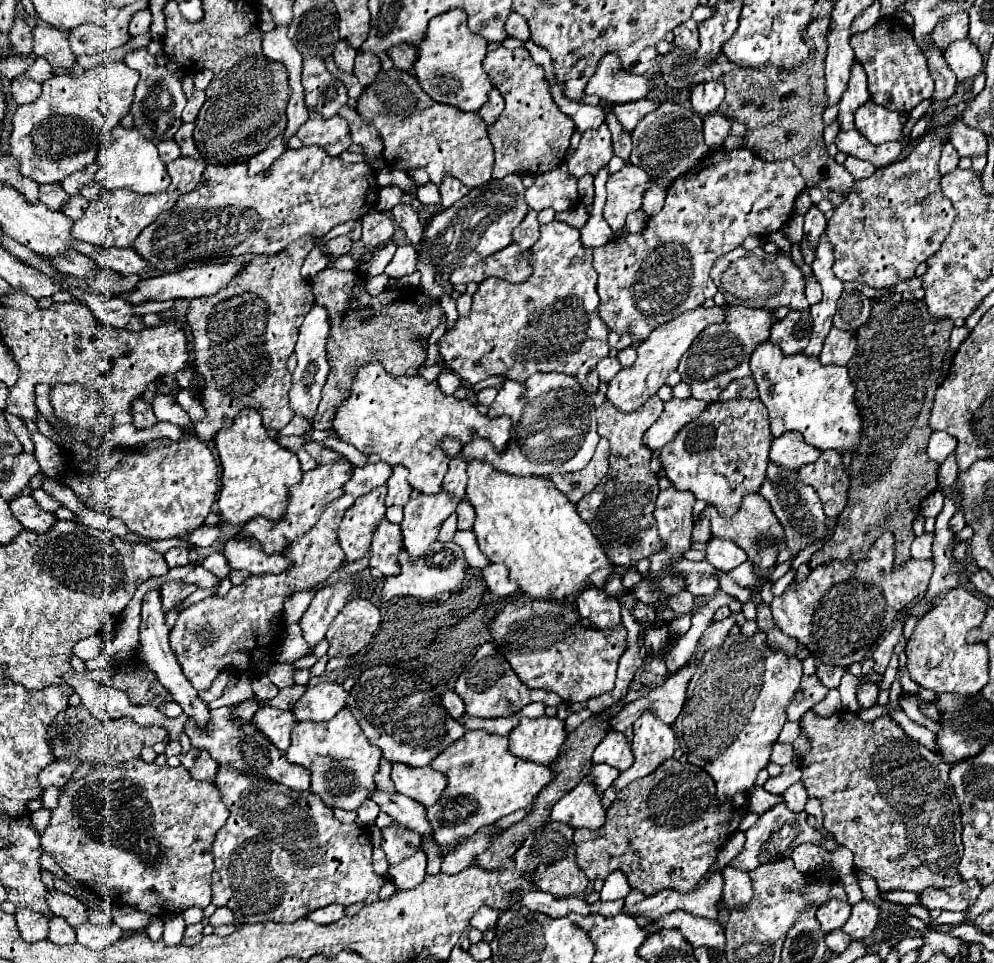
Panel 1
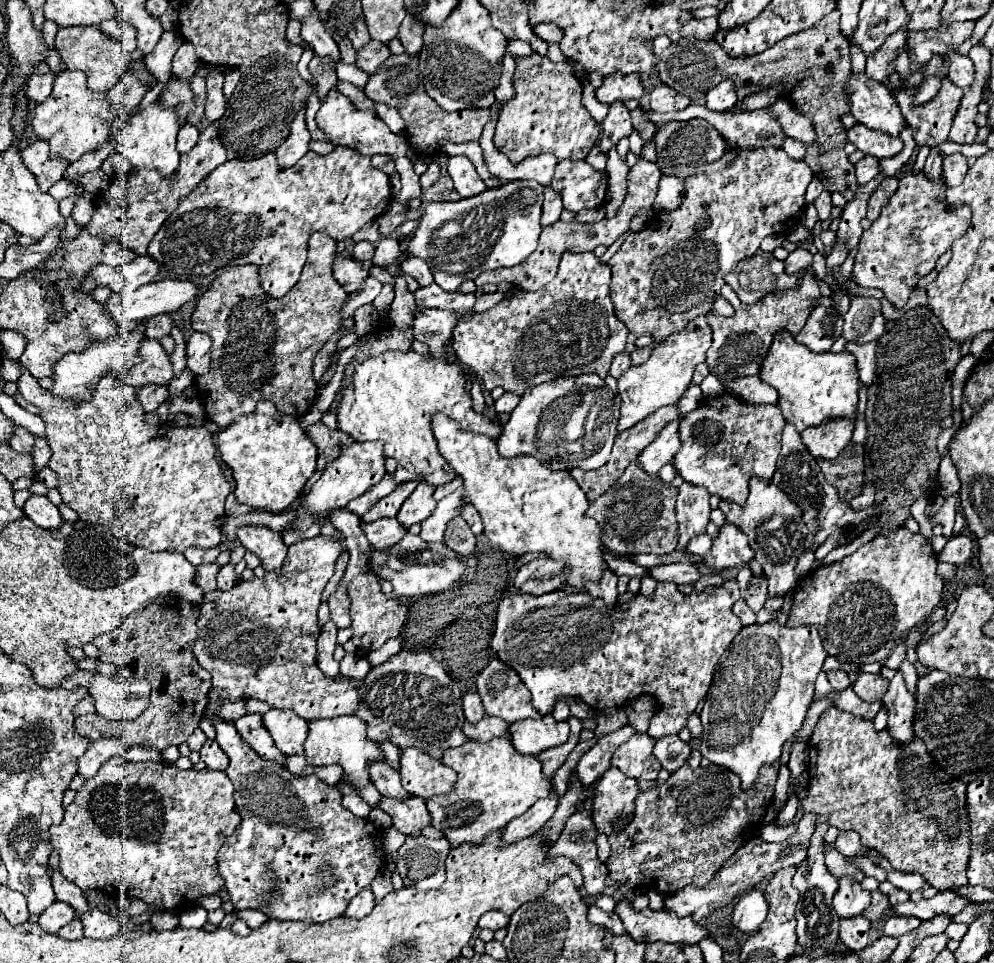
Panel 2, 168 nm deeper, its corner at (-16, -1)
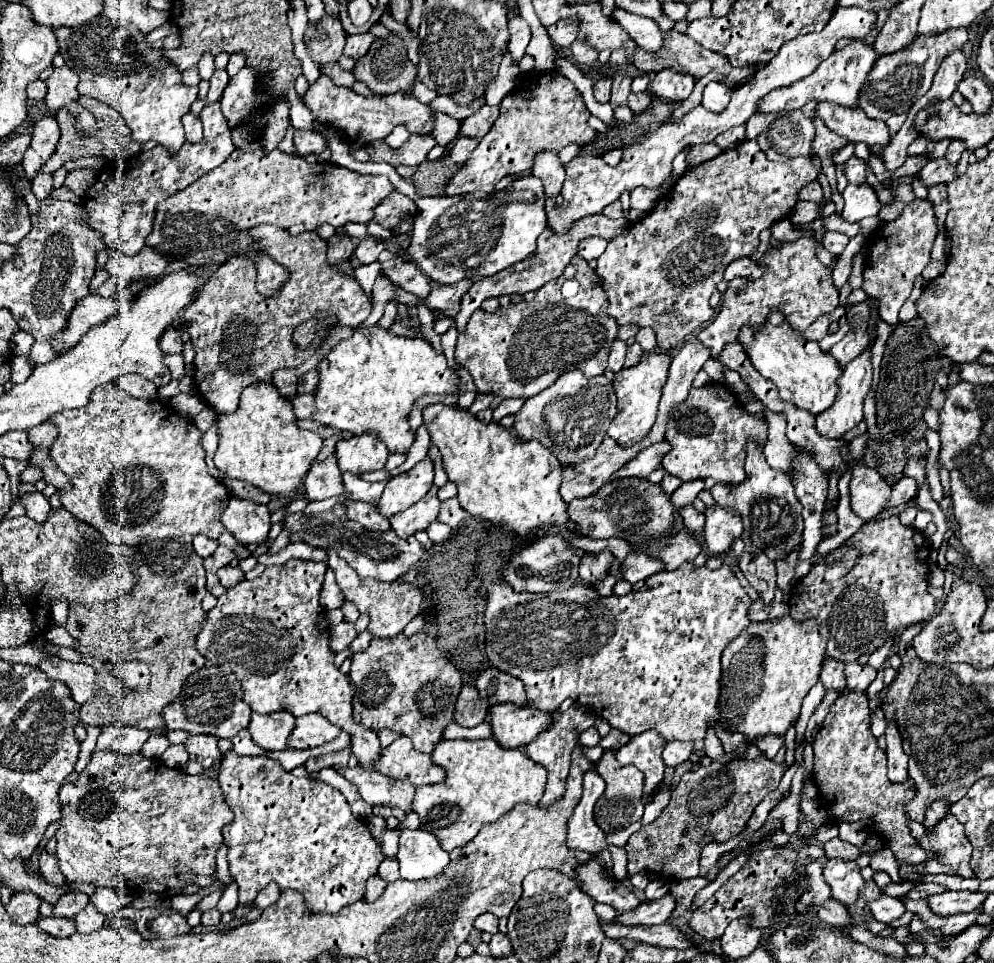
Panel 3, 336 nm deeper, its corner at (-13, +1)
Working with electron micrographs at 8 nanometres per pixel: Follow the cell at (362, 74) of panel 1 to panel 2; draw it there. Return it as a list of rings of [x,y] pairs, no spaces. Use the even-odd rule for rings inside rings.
[[[368,42],[368,46],[364,46],[364,50],[358,52],[358,60],[356,60],[356,66],[362,68],[366,74],[376,74],[376,70],[388,60],[390,56],[390,50],[386,44],[382,42]]]

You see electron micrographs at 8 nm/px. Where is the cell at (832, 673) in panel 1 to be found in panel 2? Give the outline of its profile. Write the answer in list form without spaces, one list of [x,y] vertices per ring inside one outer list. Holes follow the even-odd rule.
[[[832,670],[832,672],[826,672],[828,676],[828,682],[832,684],[834,690],[846,690],[850,686],[850,680],[848,680],[848,674],[844,670]]]

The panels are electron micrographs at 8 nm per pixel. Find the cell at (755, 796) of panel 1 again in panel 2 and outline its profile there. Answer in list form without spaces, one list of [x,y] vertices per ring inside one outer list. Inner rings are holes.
[[[832,706],[820,714],[820,720],[808,740],[808,748],[810,782],[806,798],[800,802],[802,812],[828,814],[830,826],[858,832],[860,842],[882,852],[894,870],[904,874],[918,872],[936,890],[968,886],[966,868],[970,860],[970,818],[966,810],[966,784],[958,778],[946,780],[946,772],[934,762],[922,738],[912,738],[902,746],[890,736],[888,730],[876,732],[872,720]]]

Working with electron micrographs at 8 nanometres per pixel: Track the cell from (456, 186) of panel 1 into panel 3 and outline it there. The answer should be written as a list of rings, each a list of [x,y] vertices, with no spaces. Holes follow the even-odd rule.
[[[461,136],[457,142],[455,142],[455,146],[451,148],[451,152],[449,152],[449,156],[451,156],[451,160],[455,160],[457,164],[465,164],[467,162],[467,158],[469,158],[469,154],[475,150],[475,146],[479,144],[479,140],[477,138],[469,138],[469,136]]]

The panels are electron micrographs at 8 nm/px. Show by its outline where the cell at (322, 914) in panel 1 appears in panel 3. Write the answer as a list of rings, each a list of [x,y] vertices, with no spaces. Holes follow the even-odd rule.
[[[373,874],[369,880],[367,880],[367,892],[365,892],[365,900],[369,900],[369,902],[373,902],[373,900],[377,900],[381,894],[383,894],[383,890],[385,890],[385,886],[387,886],[387,882],[379,876],[379,874]]]

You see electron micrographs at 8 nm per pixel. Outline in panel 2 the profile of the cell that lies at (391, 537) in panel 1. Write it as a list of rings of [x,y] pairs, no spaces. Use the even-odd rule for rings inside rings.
[[[396,518],[376,520],[376,522],[368,524],[368,526],[364,526],[366,538],[380,552],[388,552],[394,544],[398,544],[404,538],[406,532],[408,530],[404,530],[404,526]]]

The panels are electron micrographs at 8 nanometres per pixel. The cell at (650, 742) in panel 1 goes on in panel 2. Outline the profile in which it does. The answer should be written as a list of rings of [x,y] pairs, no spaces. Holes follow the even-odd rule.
[[[676,734],[662,736],[654,744],[654,756],[662,764],[662,768],[668,770],[670,774],[686,764],[686,760],[690,758],[690,750],[692,750],[690,744],[680,740]]]

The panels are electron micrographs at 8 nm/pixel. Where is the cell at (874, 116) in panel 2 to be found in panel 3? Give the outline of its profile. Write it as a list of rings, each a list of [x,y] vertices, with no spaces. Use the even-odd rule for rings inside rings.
[[[855,40],[849,46],[845,46],[843,50],[835,50],[811,76],[807,76],[805,80],[797,80],[791,86],[785,88],[777,88],[773,92],[769,92],[769,96],[765,96],[759,106],[757,112],[761,114],[771,114],[771,112],[783,112],[783,110],[797,110],[803,108],[803,104],[807,104],[809,100],[827,100],[827,102],[835,102],[841,106],[857,106],[857,98],[861,92],[861,86],[867,80],[869,70],[873,68],[877,60],[877,52],[871,44],[865,44],[863,40]]]

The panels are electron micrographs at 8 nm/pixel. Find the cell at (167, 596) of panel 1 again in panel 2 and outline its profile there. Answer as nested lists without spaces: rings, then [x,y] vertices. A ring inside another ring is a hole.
[[[208,564],[208,566],[198,566],[194,574],[194,584],[202,592],[212,592],[216,590],[216,572],[220,570],[218,564]]]

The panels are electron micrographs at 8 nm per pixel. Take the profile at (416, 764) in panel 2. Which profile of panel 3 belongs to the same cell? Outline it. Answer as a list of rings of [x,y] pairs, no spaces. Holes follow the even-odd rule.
[[[399,736],[393,744],[381,748],[379,762],[375,764],[375,768],[385,776],[405,780],[413,786],[437,784],[445,780],[445,770],[437,768],[431,762],[429,754],[415,750],[411,740],[405,736]]]

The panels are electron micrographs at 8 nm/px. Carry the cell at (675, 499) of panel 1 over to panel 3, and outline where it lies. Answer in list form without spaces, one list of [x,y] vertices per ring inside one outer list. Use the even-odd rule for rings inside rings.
[[[691,480],[691,482],[683,482],[673,494],[671,494],[671,502],[673,506],[679,510],[687,504],[693,504],[693,500],[697,498],[697,494],[703,490],[703,480]]]

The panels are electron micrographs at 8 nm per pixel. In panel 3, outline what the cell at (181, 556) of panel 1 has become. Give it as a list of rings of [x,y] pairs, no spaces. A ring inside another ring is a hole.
[[[197,536],[197,538],[193,540],[193,548],[195,548],[195,552],[197,552],[201,558],[211,556],[217,546],[219,546],[219,542],[217,542],[217,540],[211,540],[211,538],[207,538],[207,536]]]

